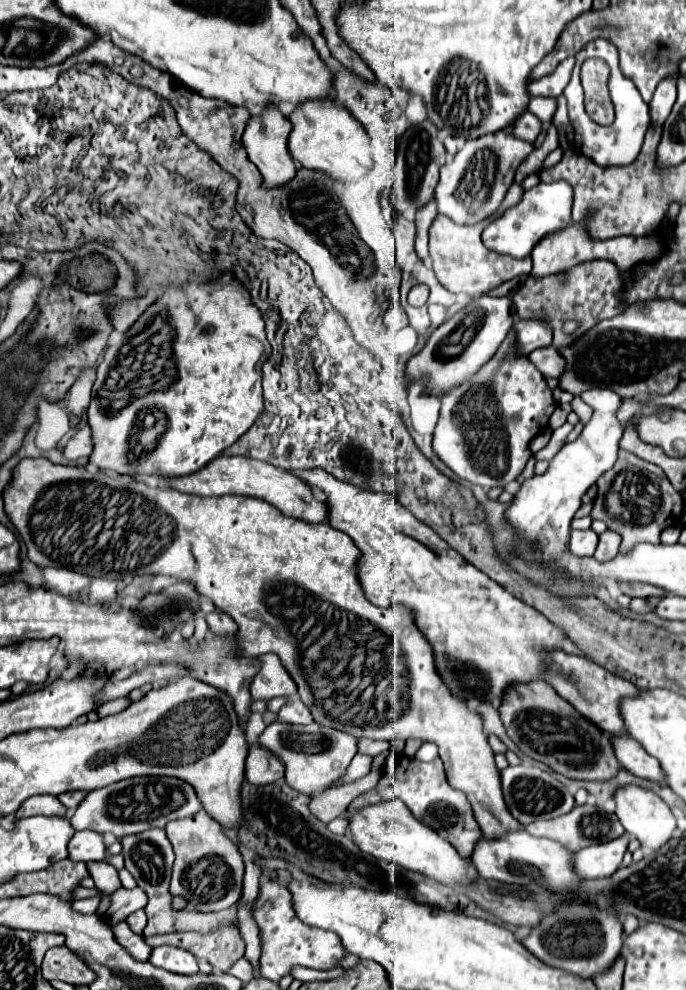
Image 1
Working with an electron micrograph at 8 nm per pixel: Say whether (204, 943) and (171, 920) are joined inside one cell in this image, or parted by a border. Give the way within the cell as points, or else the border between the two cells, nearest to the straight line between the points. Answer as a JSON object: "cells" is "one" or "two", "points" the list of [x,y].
{"cells":"two","points":[[145,937],[176,931],[207,933],[216,930],[222,925],[232,923],[238,925]]}

